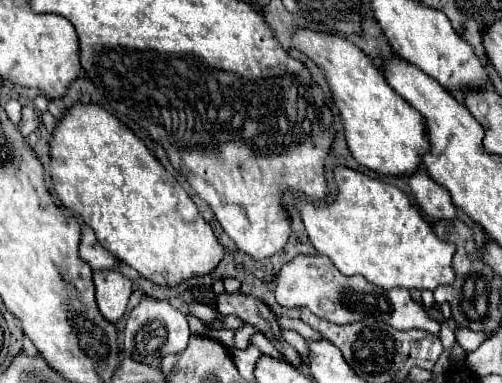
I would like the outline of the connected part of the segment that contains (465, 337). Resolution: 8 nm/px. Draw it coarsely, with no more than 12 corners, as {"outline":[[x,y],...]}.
{"outline":[[462,327],[456,331],[460,347],[466,353],[478,349],[486,333]]}

